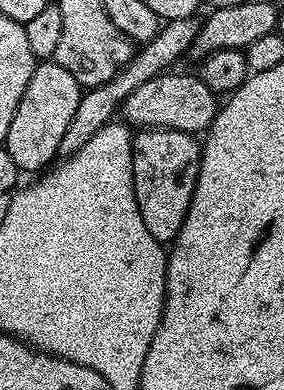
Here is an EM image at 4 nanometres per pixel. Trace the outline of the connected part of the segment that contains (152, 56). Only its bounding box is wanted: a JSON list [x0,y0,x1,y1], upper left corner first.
[59,17,200,159]

